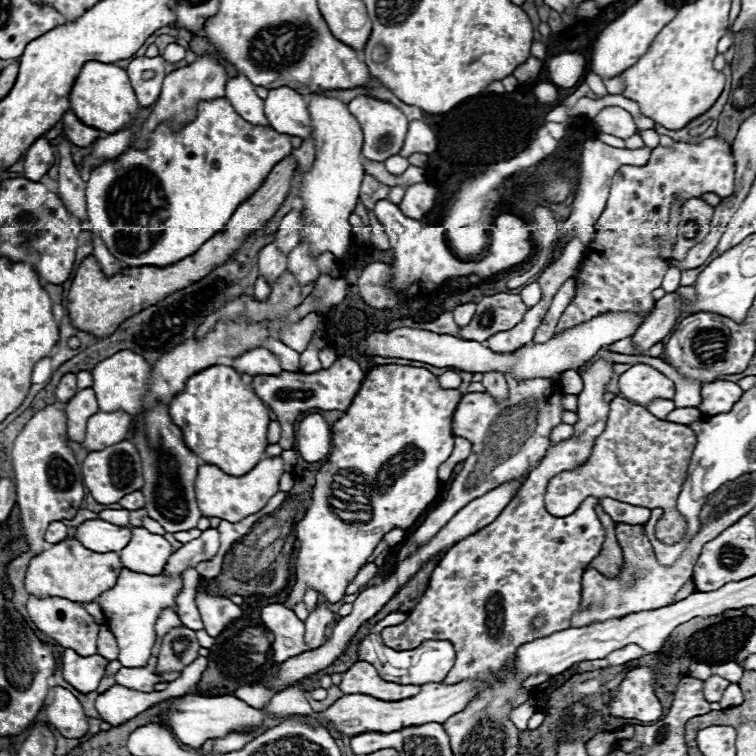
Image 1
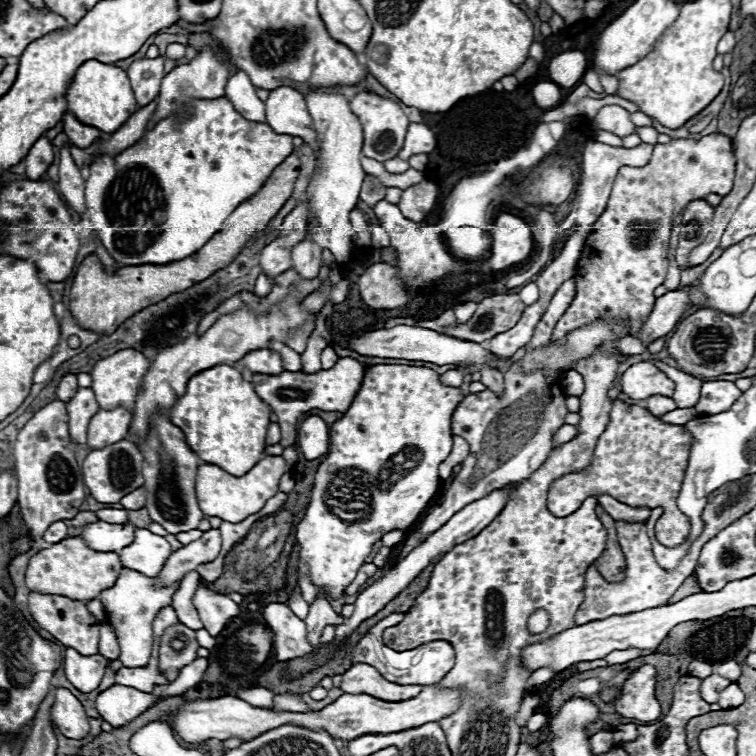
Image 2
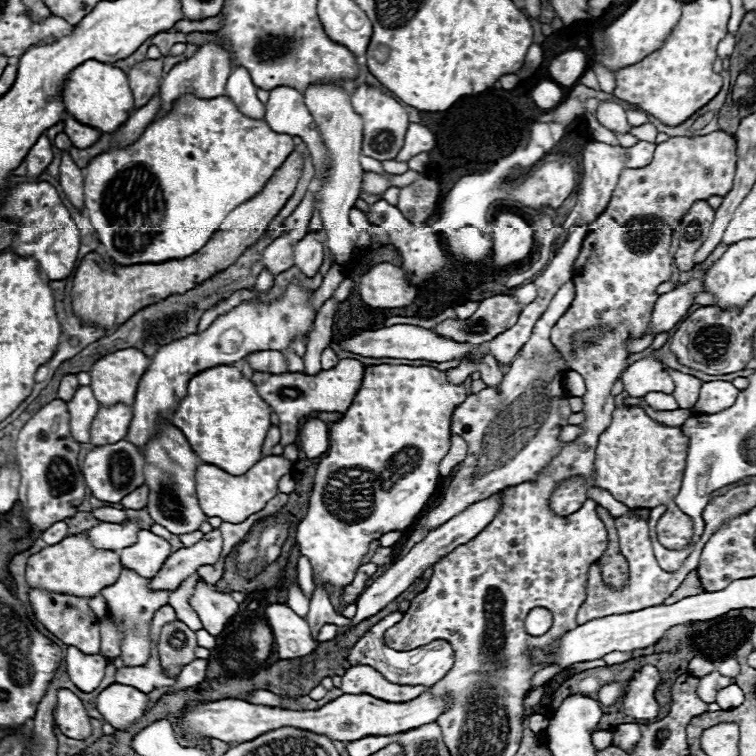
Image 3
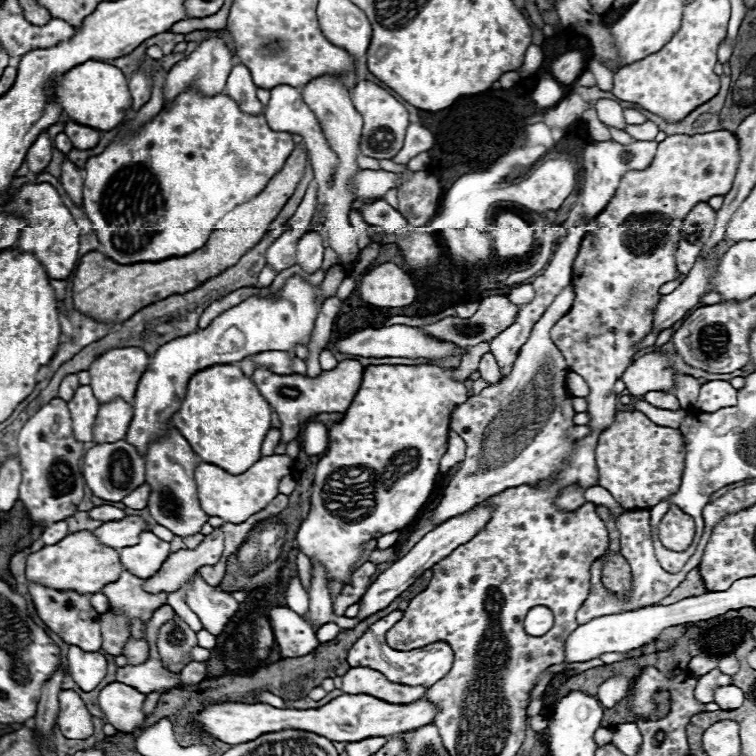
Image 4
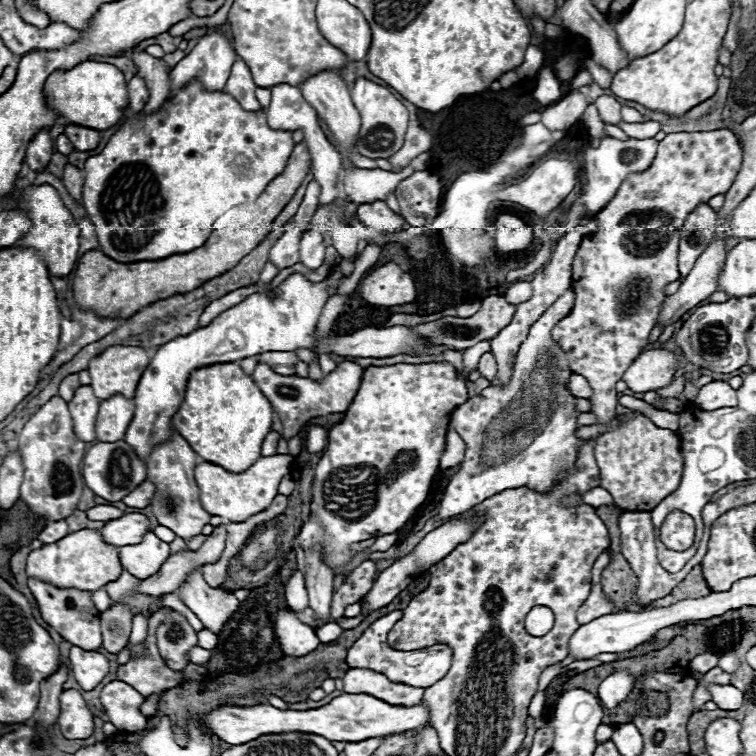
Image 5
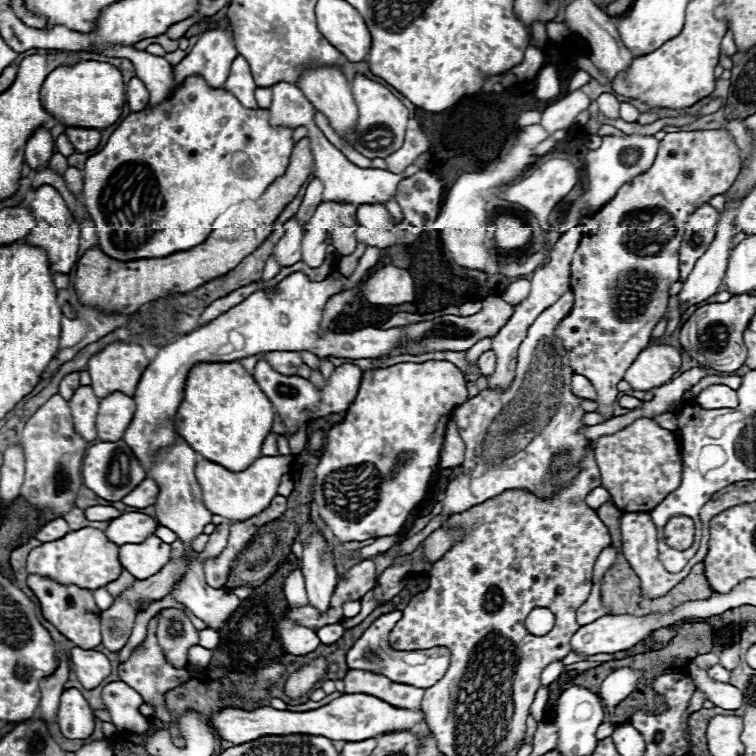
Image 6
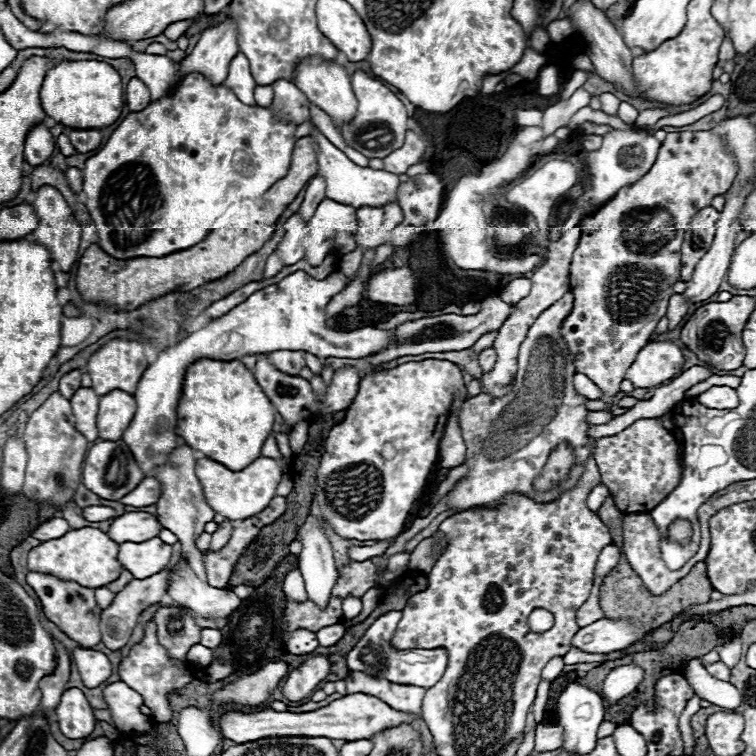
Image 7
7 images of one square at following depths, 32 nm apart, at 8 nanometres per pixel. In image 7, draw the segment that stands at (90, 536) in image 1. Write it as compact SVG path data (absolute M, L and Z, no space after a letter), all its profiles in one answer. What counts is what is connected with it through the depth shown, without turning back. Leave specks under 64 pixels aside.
M128 512L124 516L118 516L114 524L108 530L108 536L122 544L122 542L142 542L156 538L162 530L162 524L158 518L150 512Z

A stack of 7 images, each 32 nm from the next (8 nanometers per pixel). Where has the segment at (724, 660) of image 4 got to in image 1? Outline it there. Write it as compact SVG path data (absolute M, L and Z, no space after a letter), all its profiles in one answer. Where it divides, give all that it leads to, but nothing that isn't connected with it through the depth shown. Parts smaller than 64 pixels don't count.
M726 662L723 664L714 664L711 666L712 672L714 674L718 674L718 676L722 676L722 678L726 678L726 680L730 680L732 684L738 684L738 680L742 678L742 666L740 664L736 664L736 662Z

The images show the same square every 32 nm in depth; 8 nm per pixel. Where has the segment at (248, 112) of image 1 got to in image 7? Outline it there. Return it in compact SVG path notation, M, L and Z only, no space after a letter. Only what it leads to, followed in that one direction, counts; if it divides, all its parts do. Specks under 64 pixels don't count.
M238 52L230 66L228 66L228 78L224 80L224 84L244 102L244 104L254 104L254 88L256 82L250 74L250 66L248 66L248 58Z

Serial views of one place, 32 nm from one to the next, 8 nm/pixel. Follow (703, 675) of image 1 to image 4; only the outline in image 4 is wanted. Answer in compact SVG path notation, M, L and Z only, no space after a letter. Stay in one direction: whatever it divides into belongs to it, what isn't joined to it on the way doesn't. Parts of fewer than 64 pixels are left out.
M698 654L698 656L694 656L694 658L690 660L690 672L692 672L694 676L702 676L702 674L710 672L716 664L718 664L718 658L708 656L708 654Z

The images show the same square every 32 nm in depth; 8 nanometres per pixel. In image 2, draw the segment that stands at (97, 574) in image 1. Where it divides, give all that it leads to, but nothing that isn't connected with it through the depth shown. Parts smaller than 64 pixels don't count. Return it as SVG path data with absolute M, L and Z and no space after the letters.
M70 536L30 558L26 570L26 586L34 592L50 592L70 596L74 600L92 600L102 590L116 584L122 568L124 566L120 564L120 556L116 552L92 550L82 536Z

